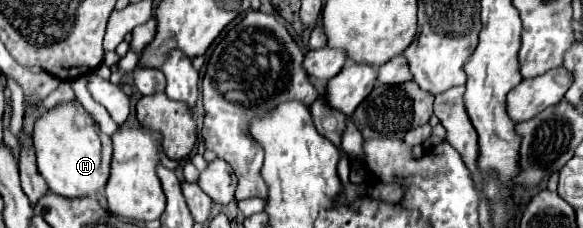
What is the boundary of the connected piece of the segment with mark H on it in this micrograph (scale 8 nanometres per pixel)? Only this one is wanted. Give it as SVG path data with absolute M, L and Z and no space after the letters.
M76 99L62 101L36 119L34 147L38 169L50 191L64 197L84 197L104 189L110 173L112 141L98 129L92 115L86 113Z

